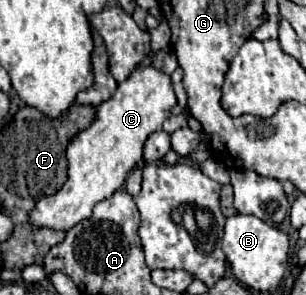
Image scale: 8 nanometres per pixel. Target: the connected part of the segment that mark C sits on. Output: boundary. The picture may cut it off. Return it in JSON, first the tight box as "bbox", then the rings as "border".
{"bbox":[29,65,177,231],"border":[[[153,65],[137,67],[127,81],[119,83],[115,95],[97,107],[95,123],[71,141],[67,147],[69,179],[61,191],[37,201],[29,215],[31,223],[35,227],[67,231],[79,221],[89,219],[93,207],[111,197],[125,183],[129,171],[143,159],[147,137],[163,129],[163,121],[171,115],[175,105],[177,97],[173,93],[171,77]]]}

